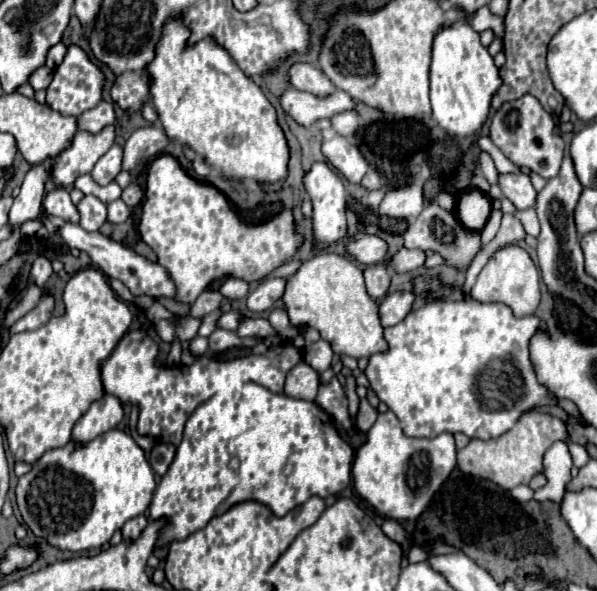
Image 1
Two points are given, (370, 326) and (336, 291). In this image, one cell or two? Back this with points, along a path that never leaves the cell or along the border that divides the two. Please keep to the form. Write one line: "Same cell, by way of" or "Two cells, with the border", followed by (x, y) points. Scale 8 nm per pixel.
Same cell, by way of (350, 308)

